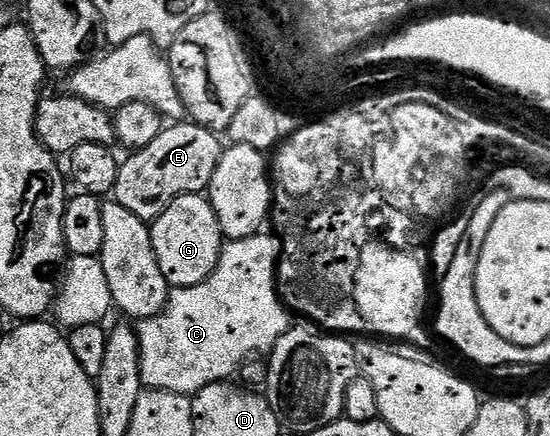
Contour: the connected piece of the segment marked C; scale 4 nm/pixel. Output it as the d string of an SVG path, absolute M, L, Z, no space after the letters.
M261 231L253 237L228 241L220 252L218 267L205 281L185 289L173 288L164 310L139 322L136 334L140 344L140 370L147 388L195 395L214 383L235 378L249 361L271 354L278 339L288 333L290 313L278 292L280 243L269 233Z

